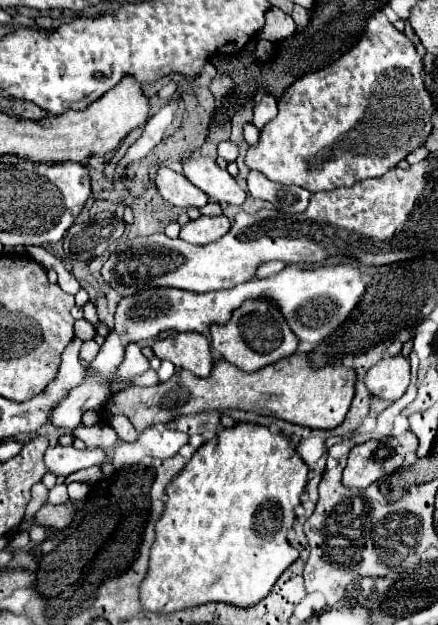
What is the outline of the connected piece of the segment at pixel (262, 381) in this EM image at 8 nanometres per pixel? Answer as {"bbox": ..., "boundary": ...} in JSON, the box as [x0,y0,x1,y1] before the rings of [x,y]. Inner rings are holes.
{"bbox":[105,352,357,432],"boundary":[[[295,352],[293,356],[283,358],[281,362],[269,364],[267,368],[261,368],[257,372],[237,370],[233,364],[219,358],[213,362],[213,370],[207,378],[197,378],[195,374],[189,374],[183,368],[175,368],[175,374],[167,382],[157,384],[155,388],[153,386],[151,388],[129,388],[129,390],[113,394],[105,406],[105,412],[127,416],[133,422],[137,432],[145,430],[151,424],[169,422],[183,414],[195,414],[195,412],[205,412],[205,410],[223,412],[229,408],[241,408],[241,410],[249,410],[255,414],[263,414],[263,416],[275,416],[275,418],[287,420],[291,424],[309,426],[309,428],[337,428],[345,420],[349,406],[355,398],[355,380],[357,380],[355,370],[349,366],[343,366],[343,364],[327,364],[321,368],[313,368],[309,352]]]}

